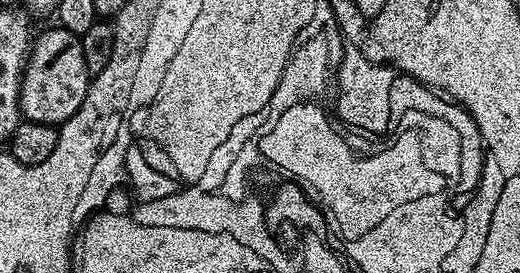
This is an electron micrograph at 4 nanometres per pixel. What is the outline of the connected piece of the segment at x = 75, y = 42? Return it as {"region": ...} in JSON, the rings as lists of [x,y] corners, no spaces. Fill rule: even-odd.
{"region":[[[61,28],[46,30],[35,37],[22,74],[22,92],[18,97],[20,114],[27,122],[61,127],[84,104],[92,75],[84,64],[84,48],[79,35]]]}

